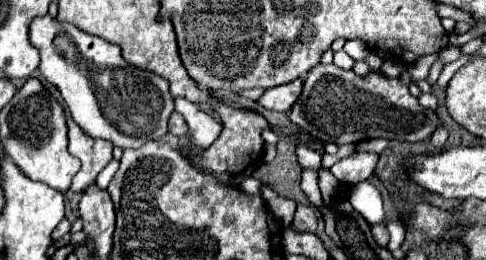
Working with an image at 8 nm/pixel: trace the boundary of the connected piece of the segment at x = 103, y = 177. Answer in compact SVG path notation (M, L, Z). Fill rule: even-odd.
M112 159L100 173L98 173L98 177L96 177L96 185L98 187L102 187L102 189L106 189L108 187L108 183L110 183L110 179L114 177L114 173L116 173L116 169L118 169L118 161L116 159Z

